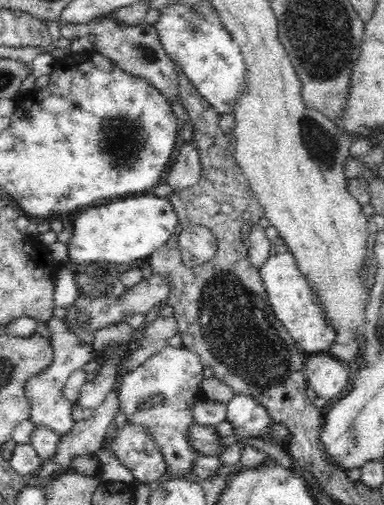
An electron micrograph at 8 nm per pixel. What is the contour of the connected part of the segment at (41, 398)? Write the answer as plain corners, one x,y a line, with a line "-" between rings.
54,316
48,323
48,329
51,334
51,344
55,350
52,363
39,374
27,379
25,396
31,405
31,421
34,424
48,426
61,436
70,431
75,424
72,419
73,403
64,397
62,389
74,371
82,369
88,361
92,361
98,355
92,348
92,344
82,343
80,338
71,332
71,326
66,324
63,319

